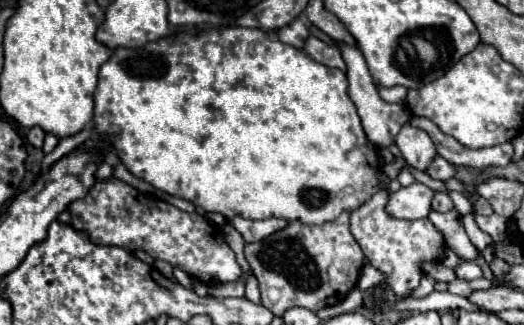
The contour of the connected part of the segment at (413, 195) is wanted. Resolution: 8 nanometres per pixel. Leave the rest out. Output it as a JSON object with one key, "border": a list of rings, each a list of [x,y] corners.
{"border":[[[417,181],[409,187],[401,187],[397,193],[391,193],[387,211],[397,219],[423,219],[431,211],[433,195],[433,189]]]}

